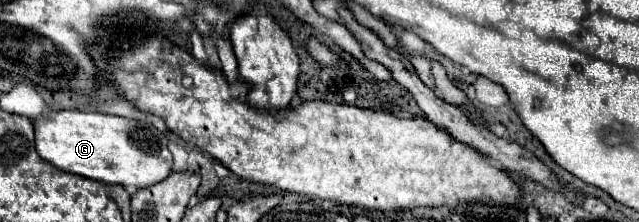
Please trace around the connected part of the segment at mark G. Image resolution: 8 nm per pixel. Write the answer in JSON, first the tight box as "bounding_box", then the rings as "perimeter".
{"bounding_box":[33,111,173,189],"perimeter":[[[49,111],[43,117],[33,119],[35,125],[35,145],[37,153],[51,165],[77,173],[103,183],[135,185],[139,189],[151,187],[173,173],[173,155],[169,151],[169,139],[157,127],[147,125],[139,119],[107,115],[107,113],[81,113],[81,111]]]}

